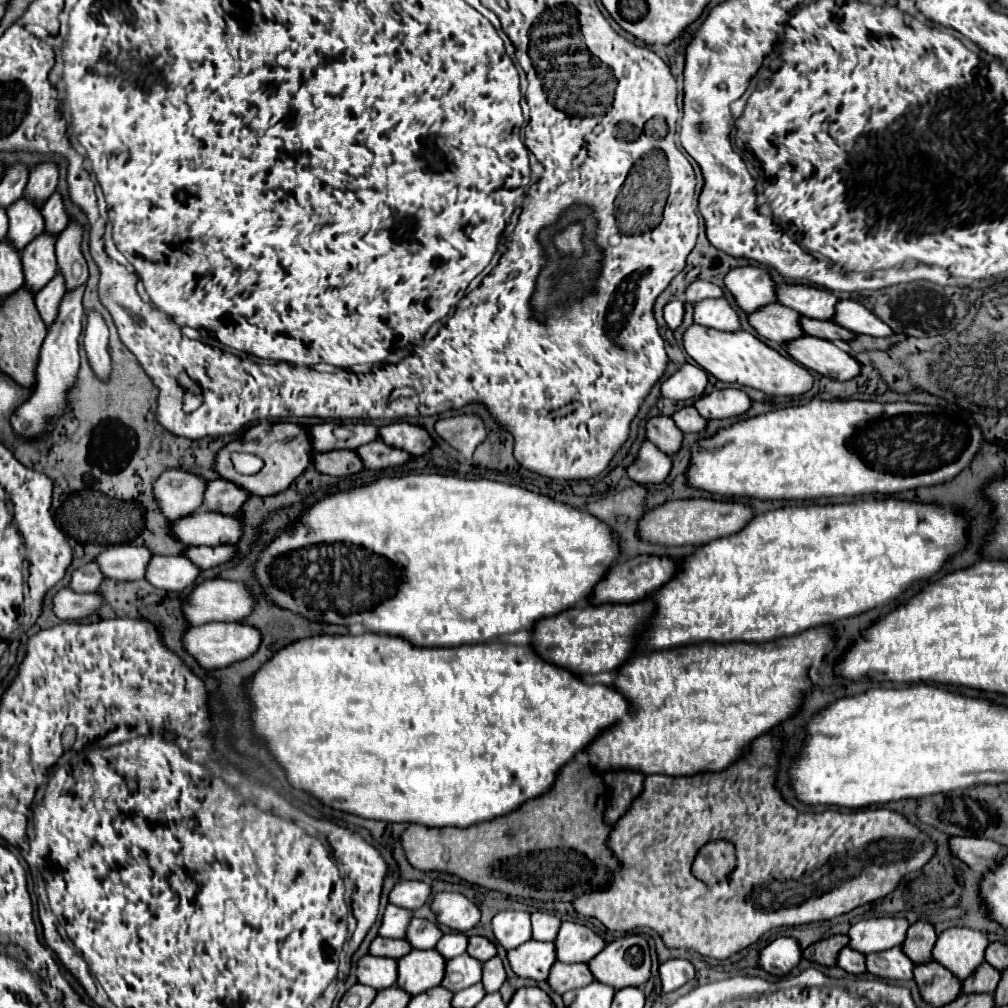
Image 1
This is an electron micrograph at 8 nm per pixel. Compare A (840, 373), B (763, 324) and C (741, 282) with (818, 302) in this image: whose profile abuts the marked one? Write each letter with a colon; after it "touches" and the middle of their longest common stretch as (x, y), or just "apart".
A: apart
B: touches (788, 307)
C: touches (775, 292)

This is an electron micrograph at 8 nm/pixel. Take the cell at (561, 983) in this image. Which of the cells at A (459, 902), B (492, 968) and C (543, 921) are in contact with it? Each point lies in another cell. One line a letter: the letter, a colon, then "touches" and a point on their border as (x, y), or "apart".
A: apart
B: apart
C: apart

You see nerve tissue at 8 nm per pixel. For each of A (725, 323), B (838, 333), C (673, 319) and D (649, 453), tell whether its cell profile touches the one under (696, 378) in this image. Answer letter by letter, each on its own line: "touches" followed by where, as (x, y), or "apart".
A: apart
B: apart
C: apart
D: apart

